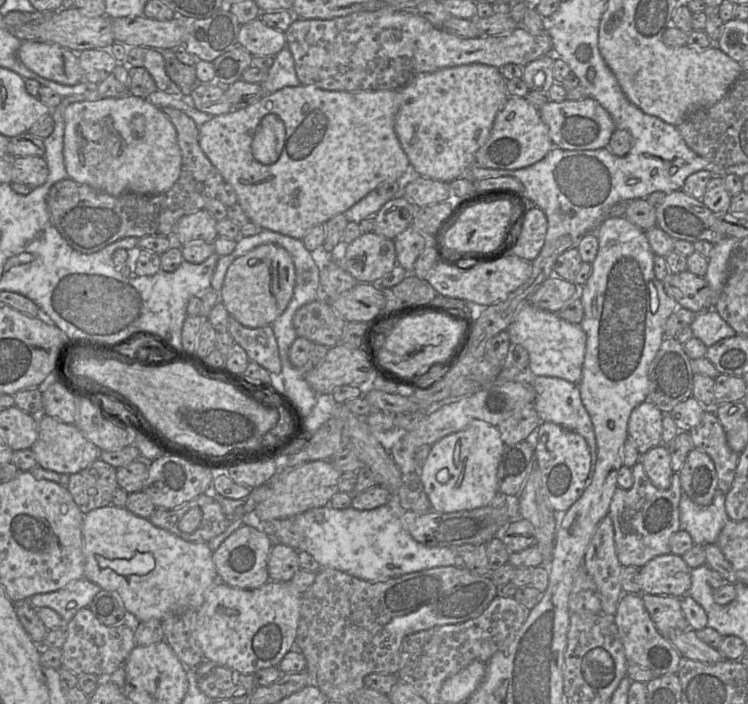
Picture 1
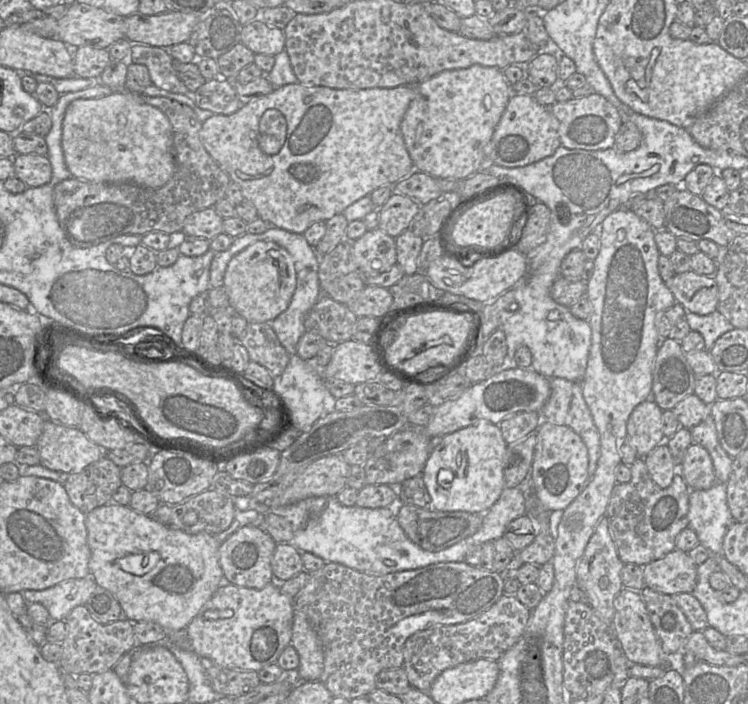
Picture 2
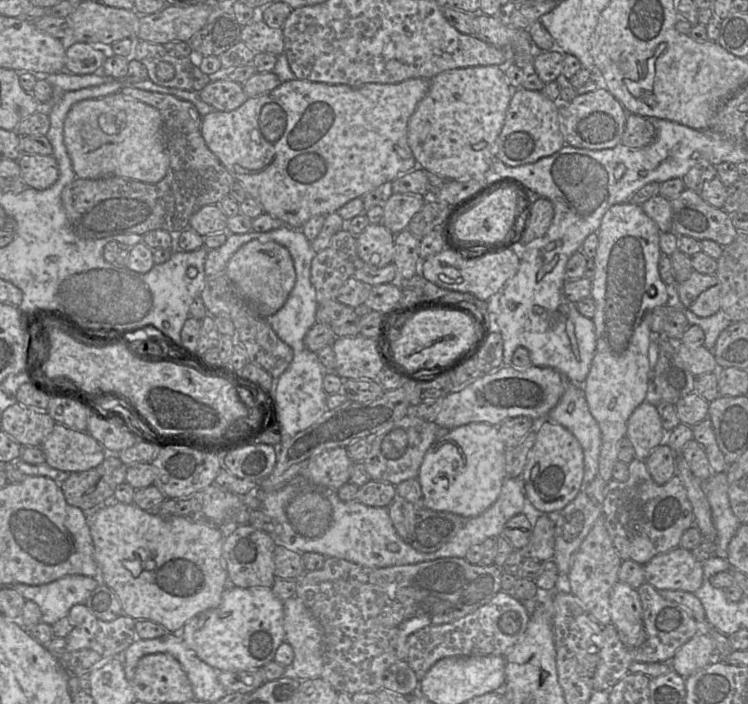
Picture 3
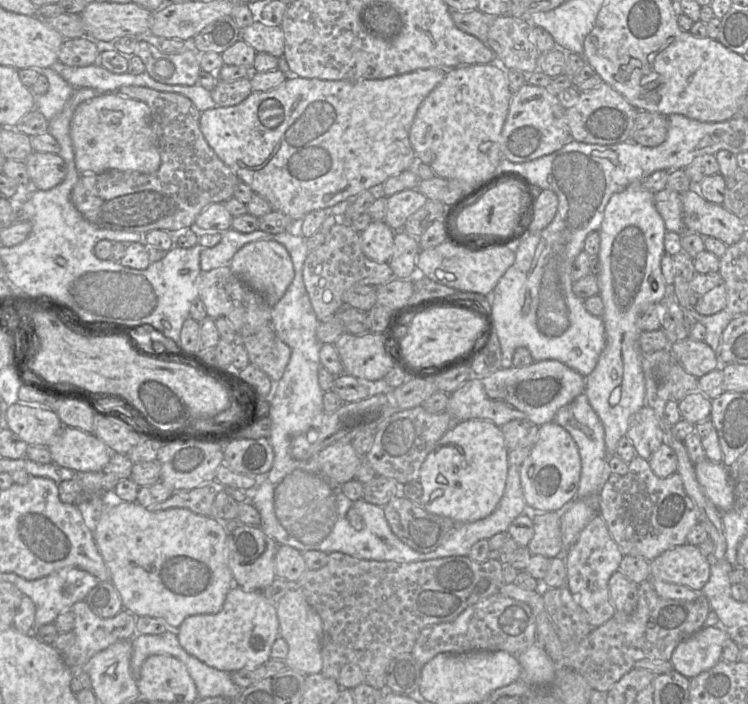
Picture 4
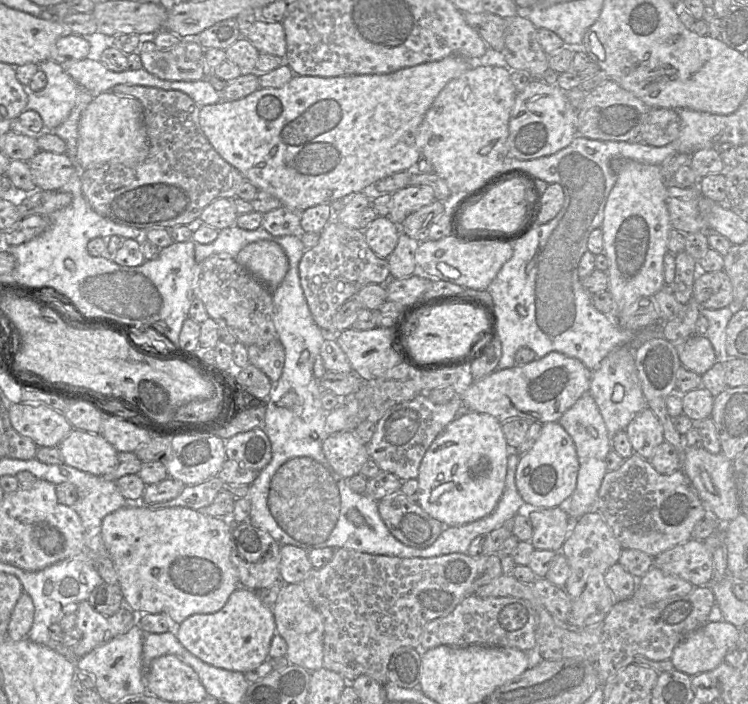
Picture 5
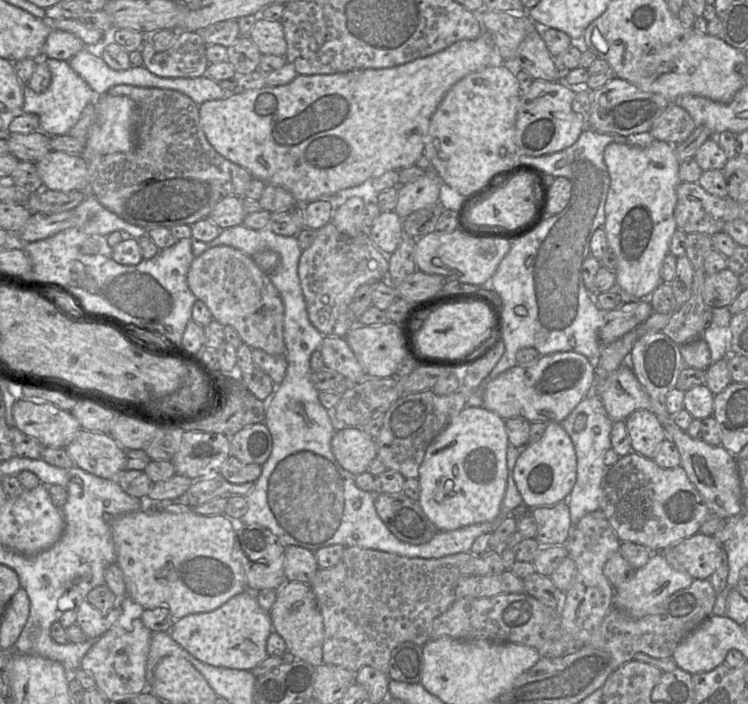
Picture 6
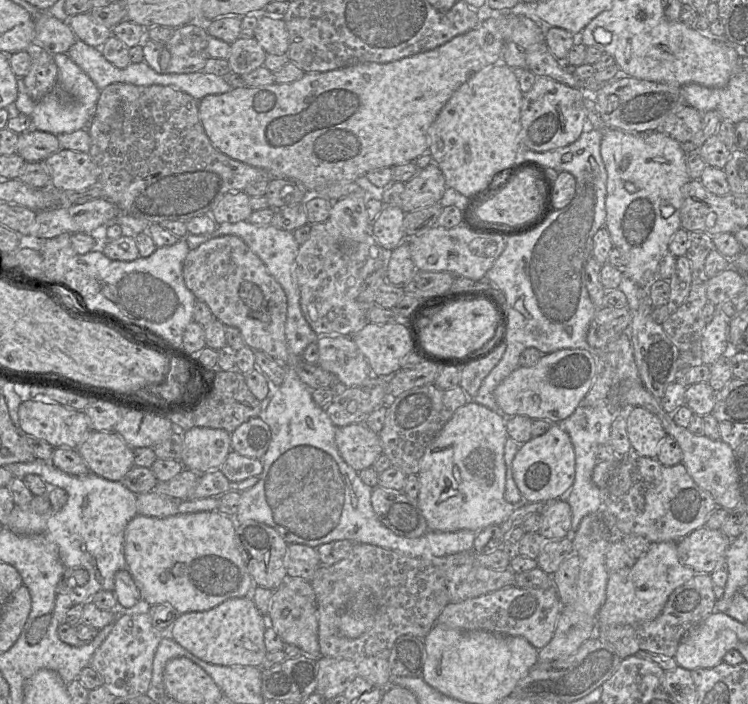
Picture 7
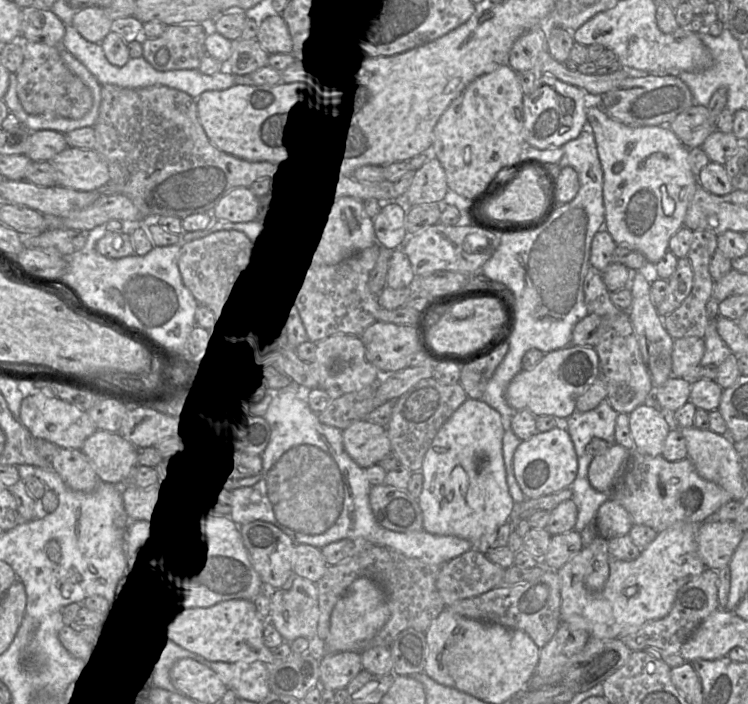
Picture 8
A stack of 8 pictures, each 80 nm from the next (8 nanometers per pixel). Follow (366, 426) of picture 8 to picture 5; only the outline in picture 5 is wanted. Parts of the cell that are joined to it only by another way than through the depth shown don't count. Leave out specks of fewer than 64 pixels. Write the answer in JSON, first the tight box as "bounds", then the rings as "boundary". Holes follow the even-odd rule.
{"bounds":[323,431,369,479],"boundary":[[[353,431],[328,436],[323,442],[323,453],[334,471],[345,479],[359,474],[369,459],[367,446],[357,439]]]}

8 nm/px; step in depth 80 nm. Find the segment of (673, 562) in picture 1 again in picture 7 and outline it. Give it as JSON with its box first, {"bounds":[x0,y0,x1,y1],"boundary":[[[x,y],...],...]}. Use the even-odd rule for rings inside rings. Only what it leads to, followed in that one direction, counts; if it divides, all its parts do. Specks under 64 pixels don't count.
{"bounds":[677,526,732,574],"boundary":[[[702,526],[677,542],[677,553],[680,561],[695,573],[711,574],[719,564],[726,561],[726,551],[731,542],[732,539],[722,530]]]}

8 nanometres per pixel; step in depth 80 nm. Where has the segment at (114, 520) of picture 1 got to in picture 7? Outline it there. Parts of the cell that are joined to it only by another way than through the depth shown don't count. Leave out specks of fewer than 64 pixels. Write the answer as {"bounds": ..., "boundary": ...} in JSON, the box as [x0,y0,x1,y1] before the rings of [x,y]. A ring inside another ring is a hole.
{"bounds":[124,511,255,615],"boundary":[[[219,511],[178,514],[165,518],[137,514],[128,523],[124,533],[126,569],[132,575],[141,599],[150,606],[171,605],[179,615],[206,611],[230,598],[249,596],[255,587],[236,547],[235,535],[233,523]]]}

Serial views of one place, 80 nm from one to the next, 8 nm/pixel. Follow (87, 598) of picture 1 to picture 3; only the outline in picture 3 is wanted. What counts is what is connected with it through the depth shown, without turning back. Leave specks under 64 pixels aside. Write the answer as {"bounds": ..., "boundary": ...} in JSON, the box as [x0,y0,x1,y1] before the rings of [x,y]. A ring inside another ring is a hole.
{"bounds":[12,575,100,625],"boundary":[[[84,575],[64,576],[48,584],[12,587],[25,599],[35,602],[41,610],[41,622],[53,625],[68,616],[76,604],[85,604],[91,592],[100,584],[99,578]]]}

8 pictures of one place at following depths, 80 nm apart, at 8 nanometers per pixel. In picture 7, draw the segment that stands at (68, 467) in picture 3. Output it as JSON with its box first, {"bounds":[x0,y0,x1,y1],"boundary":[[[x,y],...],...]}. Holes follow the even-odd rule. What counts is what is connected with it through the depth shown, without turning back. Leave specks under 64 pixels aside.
{"bounds":[77,431,134,481],"boundary":[[[90,431],[77,448],[91,473],[121,481],[134,467],[134,449],[116,432]]]}

